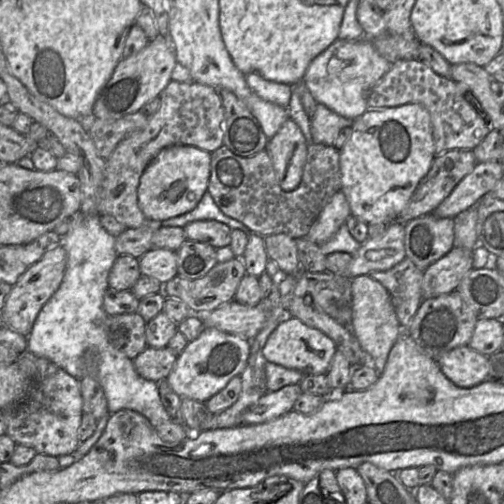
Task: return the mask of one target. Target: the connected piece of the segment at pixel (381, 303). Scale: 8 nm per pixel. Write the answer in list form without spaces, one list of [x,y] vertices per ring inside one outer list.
[[[359,275],[352,279],[352,322],[351,330],[361,348],[369,357],[371,364],[380,375],[385,368],[388,354],[405,330],[396,315],[392,297],[389,291],[369,275]]]

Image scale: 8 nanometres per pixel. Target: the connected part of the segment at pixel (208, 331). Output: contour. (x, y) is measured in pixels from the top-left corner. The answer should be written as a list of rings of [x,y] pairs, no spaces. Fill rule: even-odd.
[[[204,326],[200,334],[187,342],[165,379],[180,397],[206,402],[219,392],[230,379],[240,375],[250,353],[250,340],[214,327]]]

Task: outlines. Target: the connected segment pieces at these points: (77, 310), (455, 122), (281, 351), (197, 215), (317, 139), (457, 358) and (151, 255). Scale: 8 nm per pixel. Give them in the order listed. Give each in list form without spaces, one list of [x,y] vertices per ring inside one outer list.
[[[76,212],[71,217],[71,226],[62,237],[67,253],[66,269],[58,289],[39,311],[30,334],[27,336],[27,352],[36,357],[50,360],[76,379],[84,376],[97,377],[107,399],[110,414],[122,409],[136,411],[145,416],[156,427],[172,420],[166,411],[158,390],[158,382],[141,377],[135,370],[133,360],[117,350],[108,340],[105,321],[108,314],[103,308],[103,297],[108,286],[108,274],[118,254],[115,249],[115,236],[100,223],[99,215],[85,216]]]
[[[398,60],[371,89],[369,108],[421,104],[429,112],[436,156],[453,149],[473,150],[492,131],[492,122],[478,99],[464,85],[435,73],[418,60]]]
[[[286,316],[267,338],[262,354],[270,363],[308,375],[327,373],[336,350],[335,342],[321,330],[309,326],[299,318]]]
[[[206,191],[197,204],[197,206],[189,212],[181,215],[163,220],[161,226],[179,226],[184,227],[188,223],[195,220],[213,219],[225,223],[231,229],[239,228],[248,230],[252,233],[242,222],[225,214],[215,203],[212,196]]]
[[[318,103],[315,114],[311,118],[313,142],[327,146],[335,146],[335,140],[341,128],[352,126],[354,120],[345,118]]]
[[[469,345],[456,347],[436,361],[443,374],[460,388],[474,387],[489,378],[489,356],[480,354]]]
[[[153,247],[141,256],[139,267],[141,274],[153,276],[165,284],[178,274],[176,251]]]

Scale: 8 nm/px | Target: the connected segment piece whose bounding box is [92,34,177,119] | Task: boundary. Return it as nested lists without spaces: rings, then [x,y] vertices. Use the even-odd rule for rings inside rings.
[[[161,34],[149,41],[137,54],[122,57],[111,78],[98,93],[92,116],[97,119],[117,119],[139,111],[147,102],[158,97],[168,85],[176,63],[175,50],[169,36]]]

